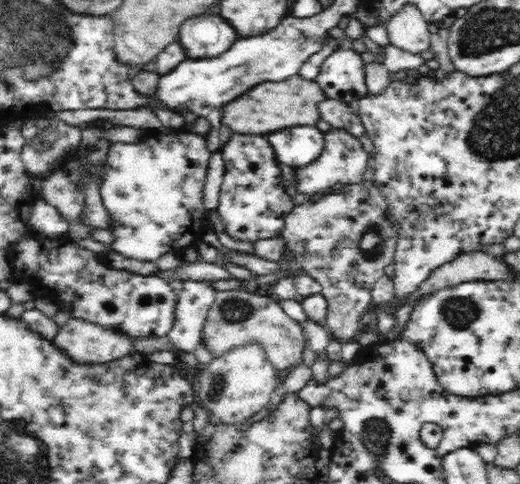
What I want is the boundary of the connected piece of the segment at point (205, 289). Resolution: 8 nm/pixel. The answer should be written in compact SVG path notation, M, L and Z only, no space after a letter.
M183 281L182 291L177 294L173 311L173 324L167 333L179 356L195 353L201 345L203 325L214 303L216 292L211 281Z

